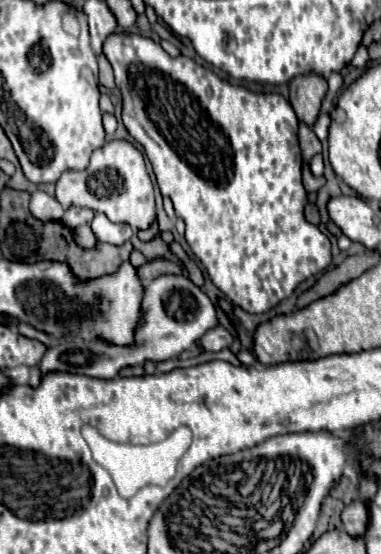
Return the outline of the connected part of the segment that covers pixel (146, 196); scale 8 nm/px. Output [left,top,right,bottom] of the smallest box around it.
[56,139,156,231]

